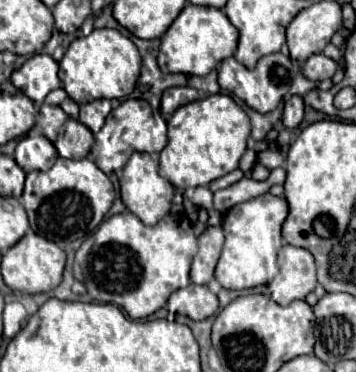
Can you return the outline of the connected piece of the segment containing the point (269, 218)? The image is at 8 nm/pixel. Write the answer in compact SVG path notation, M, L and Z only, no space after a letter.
M270 193L254 197L246 203L234 205L230 209L230 213L222 221L226 243L216 265L216 273L214 273L216 281L224 289L252 289L258 285L266 285L274 279L274 275L278 273L276 255L284 243L280 229L286 215L288 215L286 199L274 197Z

